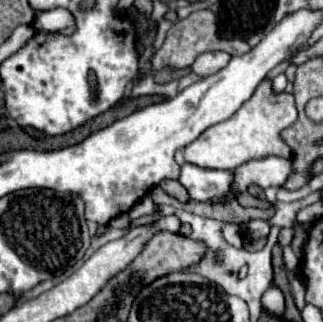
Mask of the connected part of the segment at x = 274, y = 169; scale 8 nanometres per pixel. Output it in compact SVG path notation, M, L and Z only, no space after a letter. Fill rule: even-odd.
M269 157L269 159L255 159L249 163L243 163L235 171L237 171L237 193L241 193L251 183L259 185L261 189L279 187L285 183L285 179L293 169L291 169L291 159Z

